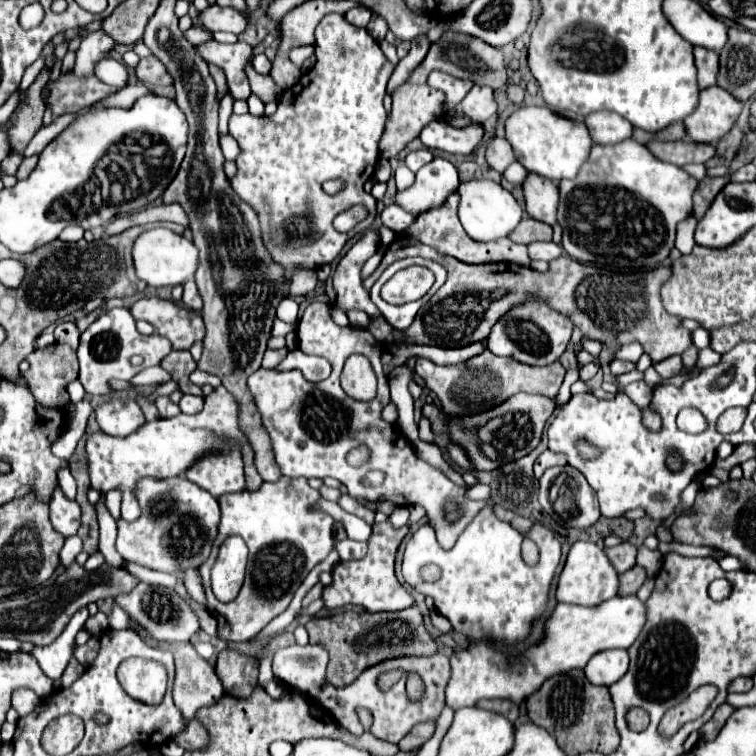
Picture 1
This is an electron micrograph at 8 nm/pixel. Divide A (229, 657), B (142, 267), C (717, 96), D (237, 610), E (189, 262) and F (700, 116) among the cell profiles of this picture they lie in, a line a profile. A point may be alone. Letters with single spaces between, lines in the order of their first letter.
A
B E
C F
D

